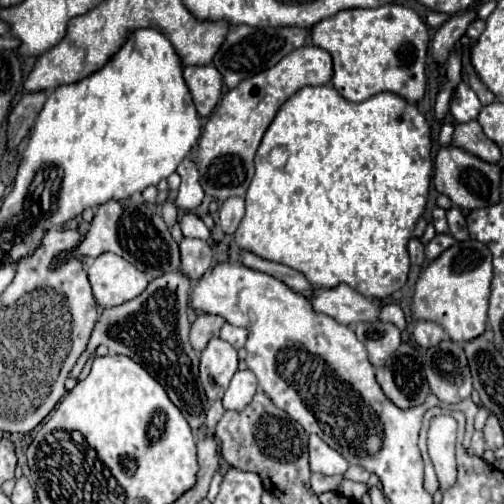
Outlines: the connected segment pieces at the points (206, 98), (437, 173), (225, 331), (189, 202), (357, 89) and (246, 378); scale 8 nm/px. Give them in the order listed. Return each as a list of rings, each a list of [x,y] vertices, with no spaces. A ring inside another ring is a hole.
[[[214,65],[184,67],[184,81],[192,93],[198,115],[208,117],[222,95],[222,77]]]
[[[454,143],[448,147],[440,147],[434,161],[434,185],[436,191],[450,197],[450,201],[462,209],[478,209],[488,207],[500,201],[500,169],[498,165],[480,161],[480,157],[472,157],[472,153],[456,147]]]
[[[224,323],[222,329],[220,329],[220,337],[224,341],[228,341],[234,349],[242,349],[244,343],[246,343],[246,337],[248,337],[248,331],[244,327],[234,327],[230,323]]]
[[[184,159],[178,165],[176,171],[182,177],[182,183],[180,183],[180,189],[178,189],[178,197],[176,197],[176,205],[180,209],[184,209],[184,211],[192,211],[194,207],[200,205],[200,201],[204,197],[204,191],[202,191],[200,181],[198,181],[196,163],[190,161],[190,159]]]
[[[388,3],[376,9],[348,9],[312,27],[310,41],[326,49],[334,59],[332,85],[348,101],[366,101],[372,93],[400,93],[408,101],[420,101],[426,91],[426,23],[408,7]]]
[[[250,369],[236,371],[232,377],[232,383],[222,399],[222,405],[228,411],[240,411],[252,401],[254,393],[256,393],[256,375]]]

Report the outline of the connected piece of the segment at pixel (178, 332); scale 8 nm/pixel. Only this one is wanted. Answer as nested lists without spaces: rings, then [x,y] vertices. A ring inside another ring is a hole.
[[[180,271],[164,273],[164,277],[150,281],[146,291],[132,301],[102,309],[86,353],[96,349],[98,345],[106,345],[110,353],[126,355],[140,363],[166,389],[172,403],[180,409],[180,413],[196,433],[204,425],[208,401],[198,379],[200,353],[192,349],[188,339],[188,289],[190,281]]]

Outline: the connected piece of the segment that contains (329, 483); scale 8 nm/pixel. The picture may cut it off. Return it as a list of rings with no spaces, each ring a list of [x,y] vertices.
[[[312,473],[310,477],[310,485],[312,485],[312,491],[314,493],[322,493],[322,491],[338,491],[338,485],[340,485],[342,477],[326,477],[322,473]]]

